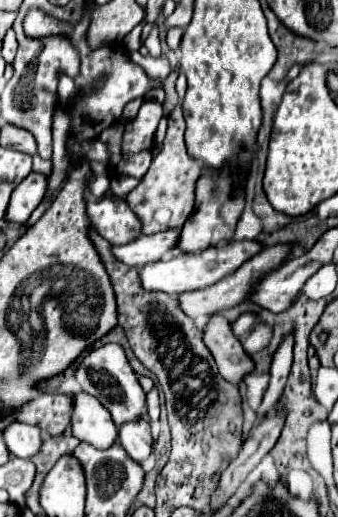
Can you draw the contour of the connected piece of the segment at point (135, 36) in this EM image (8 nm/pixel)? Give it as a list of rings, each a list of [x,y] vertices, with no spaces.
[[[140,23],[124,38],[123,44],[128,51],[138,51],[141,47],[142,29],[143,24]]]

